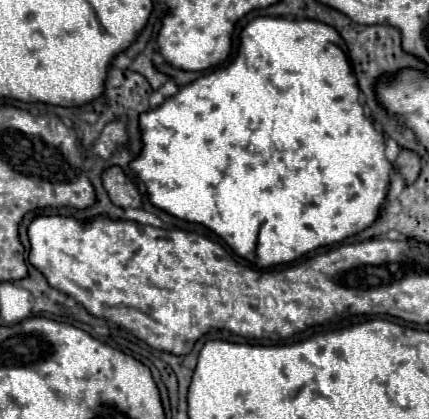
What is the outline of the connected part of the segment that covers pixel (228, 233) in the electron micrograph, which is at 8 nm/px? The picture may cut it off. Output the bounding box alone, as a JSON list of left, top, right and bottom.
[130,16,392,268]

